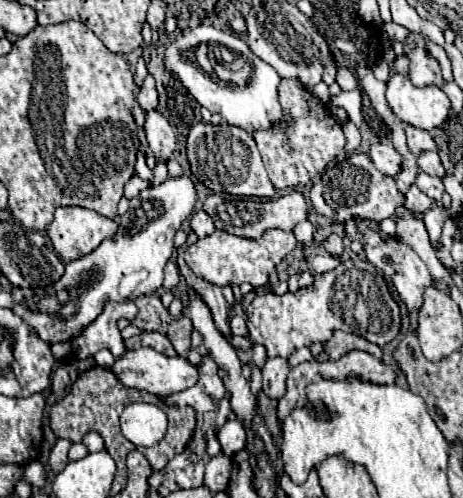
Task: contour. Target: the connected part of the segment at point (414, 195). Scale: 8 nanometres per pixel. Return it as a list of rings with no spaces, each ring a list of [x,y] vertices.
[[[413,184],[405,194],[405,208],[411,212],[427,212],[431,208],[431,198]]]

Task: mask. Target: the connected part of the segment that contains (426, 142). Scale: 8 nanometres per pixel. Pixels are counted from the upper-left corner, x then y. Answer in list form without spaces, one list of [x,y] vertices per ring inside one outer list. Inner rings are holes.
[[[405,126],[405,134],[407,134],[407,146],[415,156],[419,156],[419,152],[429,152],[429,150],[439,152],[439,146],[431,132],[419,130],[415,126]]]

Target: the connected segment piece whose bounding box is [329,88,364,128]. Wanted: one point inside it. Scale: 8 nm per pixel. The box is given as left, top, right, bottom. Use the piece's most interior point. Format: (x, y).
(351, 101)

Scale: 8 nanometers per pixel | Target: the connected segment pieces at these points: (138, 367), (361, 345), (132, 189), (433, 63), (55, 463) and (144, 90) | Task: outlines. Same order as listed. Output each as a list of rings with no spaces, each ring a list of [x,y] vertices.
[[[139,348],[139,350],[125,350],[125,354],[121,358],[115,360],[113,368],[111,368],[117,376],[117,380],[125,386],[125,388],[135,388],[135,390],[145,390],[151,392],[155,396],[171,396],[177,394],[181,390],[187,390],[191,386],[195,386],[195,382],[199,380],[199,372],[193,364],[189,364],[187,360],[175,356],[169,358],[165,354],[155,352],[153,348]]]
[[[335,330],[333,336],[325,342],[325,352],[331,360],[339,360],[343,354],[347,354],[349,350],[365,350],[371,352],[373,356],[381,358],[381,348],[377,344],[371,344],[369,340],[363,340],[363,336],[355,336],[343,330]]]
[[[137,174],[135,176],[131,176],[131,180],[125,184],[125,198],[135,198],[135,196],[139,196],[139,192],[141,190],[145,190],[145,188],[149,188],[151,184],[147,182],[147,180],[143,180],[143,178],[139,178]]]
[[[415,46],[409,54],[409,80],[411,84],[415,84],[417,88],[423,86],[437,86],[443,88],[443,76],[441,76],[441,66],[439,62],[427,52],[427,48]]]
[[[57,440],[57,444],[53,446],[51,450],[51,456],[49,456],[49,468],[53,474],[59,474],[65,466],[67,466],[67,450],[69,450],[71,442],[69,440]]]
[[[147,76],[147,78],[145,78],[143,86],[139,88],[137,102],[139,102],[141,110],[145,110],[145,112],[157,108],[157,89],[155,82],[153,82],[153,76]]]

